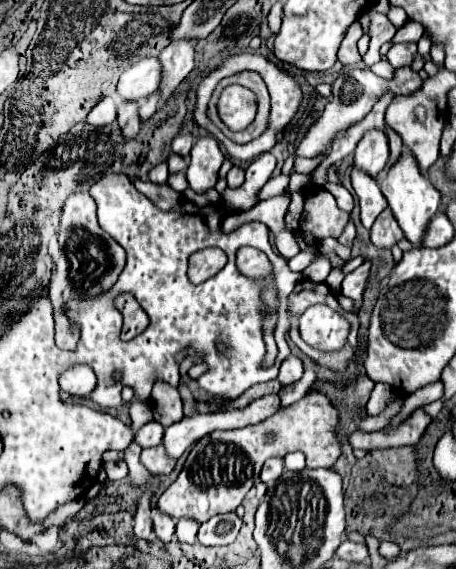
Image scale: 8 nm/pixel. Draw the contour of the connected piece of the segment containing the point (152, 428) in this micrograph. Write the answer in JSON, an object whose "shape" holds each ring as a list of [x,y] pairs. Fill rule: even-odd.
{"shape":[[[150,421],[150,423],[142,425],[142,427],[136,431],[134,441],[136,441],[140,447],[156,447],[156,445],[160,445],[162,437],[164,437],[164,427],[162,427],[160,423],[156,423],[156,421]]]}

